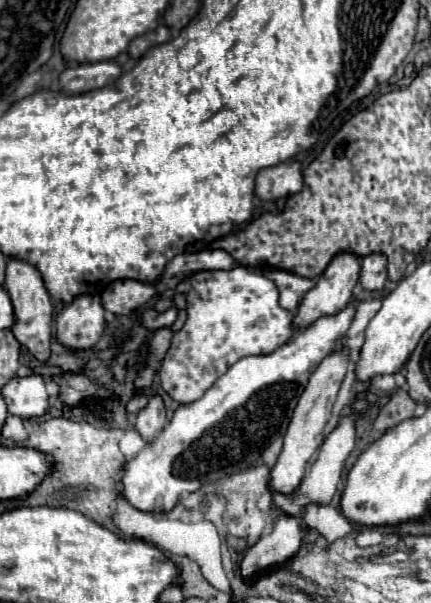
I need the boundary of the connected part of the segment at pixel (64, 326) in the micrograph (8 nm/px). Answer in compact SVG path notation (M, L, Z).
M77 295L57 315L57 339L71 351L93 347L105 329L105 309L99 295Z

